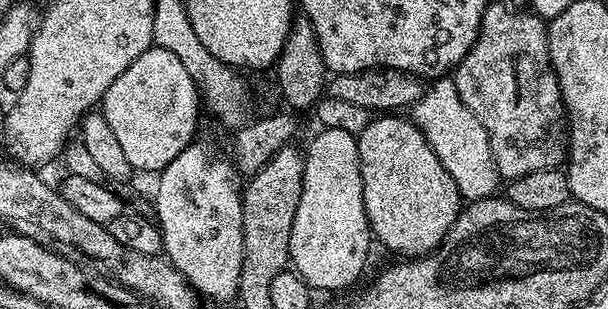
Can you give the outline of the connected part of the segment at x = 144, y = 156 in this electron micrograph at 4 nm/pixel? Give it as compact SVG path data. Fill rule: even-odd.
M147 49L105 91L103 111L123 149L127 162L138 173L159 174L188 144L197 132L197 84L187 74L186 67L169 50ZM197 132L197 133L196 133Z

